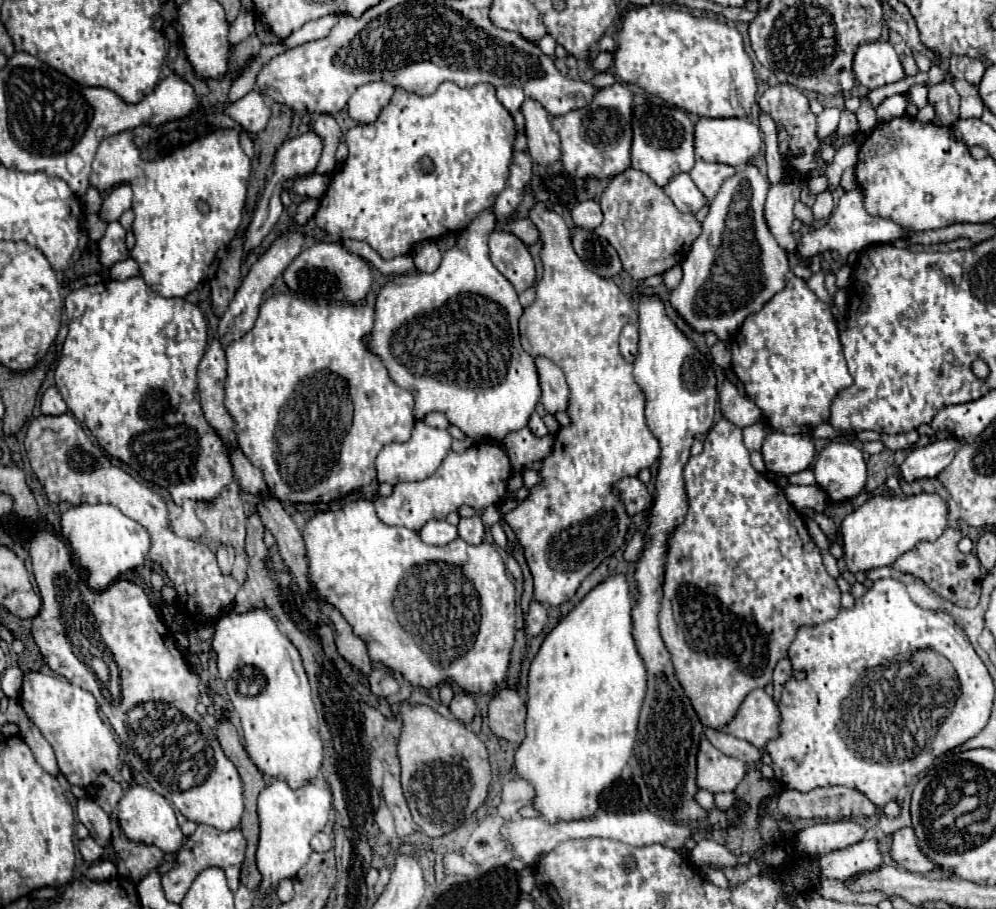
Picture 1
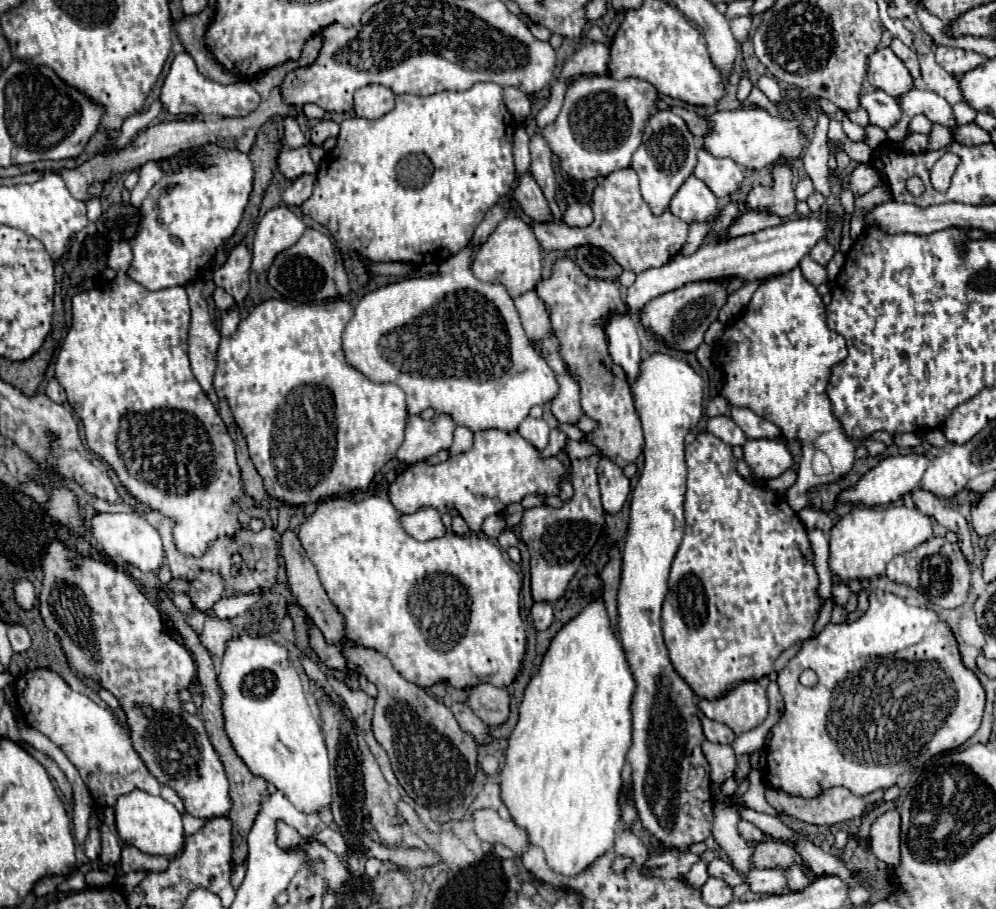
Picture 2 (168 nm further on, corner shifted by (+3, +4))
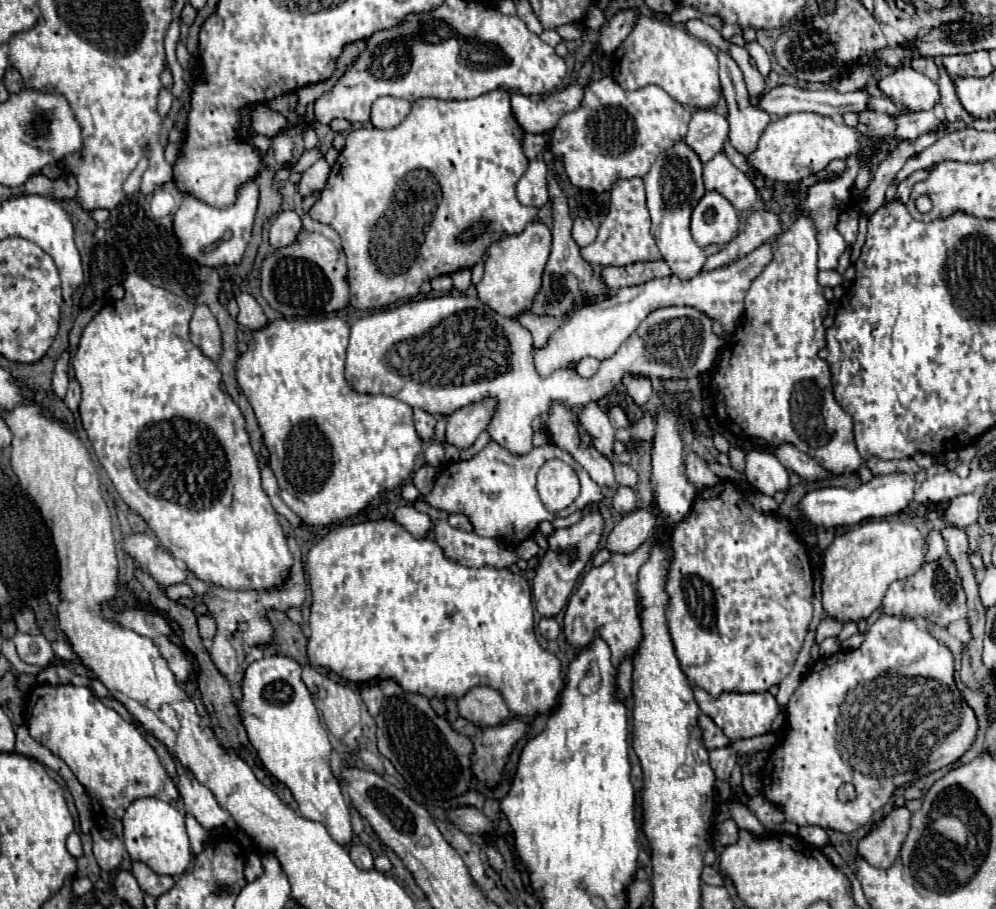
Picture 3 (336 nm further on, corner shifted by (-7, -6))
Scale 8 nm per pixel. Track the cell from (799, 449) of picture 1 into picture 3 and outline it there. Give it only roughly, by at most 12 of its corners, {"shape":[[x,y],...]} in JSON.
{"shape":[[766,451],[746,455],[746,481],[764,495],[788,489],[786,467]]}

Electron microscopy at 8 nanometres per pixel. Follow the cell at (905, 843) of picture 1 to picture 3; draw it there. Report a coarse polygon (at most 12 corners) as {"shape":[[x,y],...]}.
{"shape":[[894,807],[858,841],[858,853],[888,869],[906,839],[912,813]]}

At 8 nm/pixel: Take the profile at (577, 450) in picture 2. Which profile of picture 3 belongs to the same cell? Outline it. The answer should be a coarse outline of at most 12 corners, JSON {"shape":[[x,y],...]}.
{"shape":[[614,463],[614,477],[622,487],[636,485],[636,473]]}

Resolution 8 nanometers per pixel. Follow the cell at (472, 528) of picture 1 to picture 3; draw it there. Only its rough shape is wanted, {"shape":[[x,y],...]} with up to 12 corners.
{"shape":[[460,513],[448,515],[448,523],[456,529],[472,531],[468,517]]}

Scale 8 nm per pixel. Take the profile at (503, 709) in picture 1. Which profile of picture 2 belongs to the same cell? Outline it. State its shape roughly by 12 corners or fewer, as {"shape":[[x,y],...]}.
{"shape":[[472,687],[468,705],[488,727],[506,723],[508,691]]}

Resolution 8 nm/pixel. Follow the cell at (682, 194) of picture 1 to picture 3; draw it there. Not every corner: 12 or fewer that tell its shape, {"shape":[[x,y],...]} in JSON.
{"shape":[[706,193],[692,211],[698,245],[728,245],[738,235],[736,209]]}

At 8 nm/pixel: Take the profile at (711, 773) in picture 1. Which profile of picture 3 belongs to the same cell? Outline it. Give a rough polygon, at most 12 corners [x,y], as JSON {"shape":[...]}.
{"shape":[[730,747],[710,751],[710,767],[718,779],[728,781],[736,765]]}

